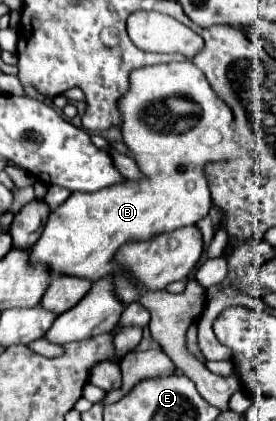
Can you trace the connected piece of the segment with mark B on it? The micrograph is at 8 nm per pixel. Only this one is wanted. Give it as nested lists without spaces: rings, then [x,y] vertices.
[[[191,61],[135,69],[131,73],[131,89],[123,97],[119,109],[123,113],[121,133],[125,145],[129,145],[139,169],[147,173],[147,181],[125,181],[123,185],[113,185],[111,189],[101,189],[97,193],[73,193],[59,209],[51,211],[39,237],[39,245],[35,243],[29,251],[29,263],[47,265],[53,277],[69,275],[95,283],[117,269],[111,261],[121,245],[129,241],[149,241],[159,233],[173,233],[175,229],[195,225],[207,215],[211,203],[203,165],[209,161],[239,157],[231,127],[233,113],[223,101],[219,101],[219,97],[215,97],[205,75]]]

